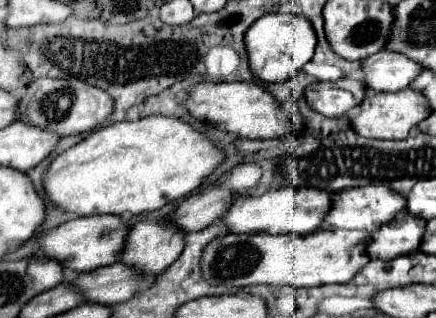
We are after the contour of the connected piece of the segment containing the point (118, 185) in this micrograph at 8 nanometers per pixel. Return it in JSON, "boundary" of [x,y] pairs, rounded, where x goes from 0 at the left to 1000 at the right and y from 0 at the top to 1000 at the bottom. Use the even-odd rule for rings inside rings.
{"boundary":[[[337,362],[319,381],[278,381],[213,412],[200,437],[131,487],[112,519],[99,588],[122,638],[177,676],[255,670],[305,682],[378,651],[392,632],[438,613],[511,513],[516,481],[429,381],[388,362]]]}

